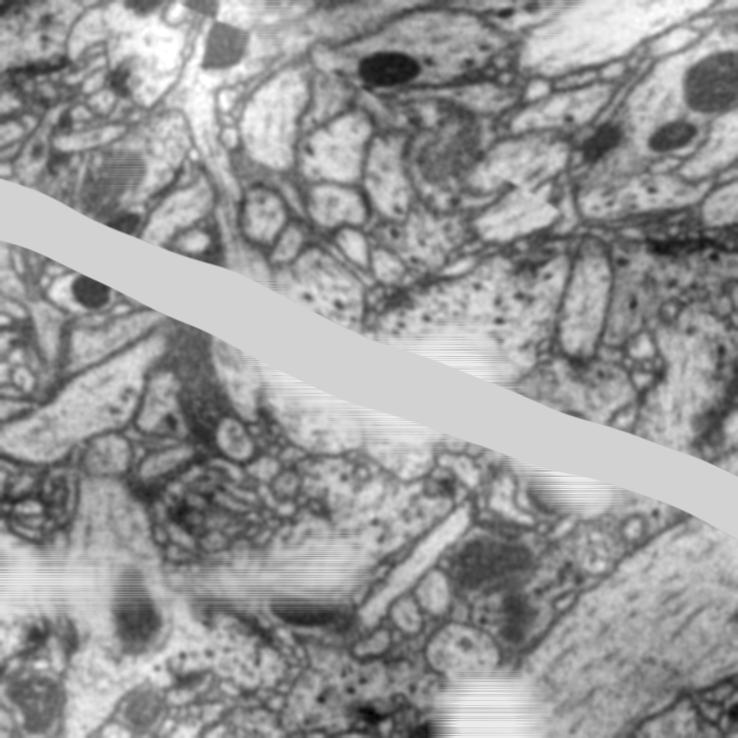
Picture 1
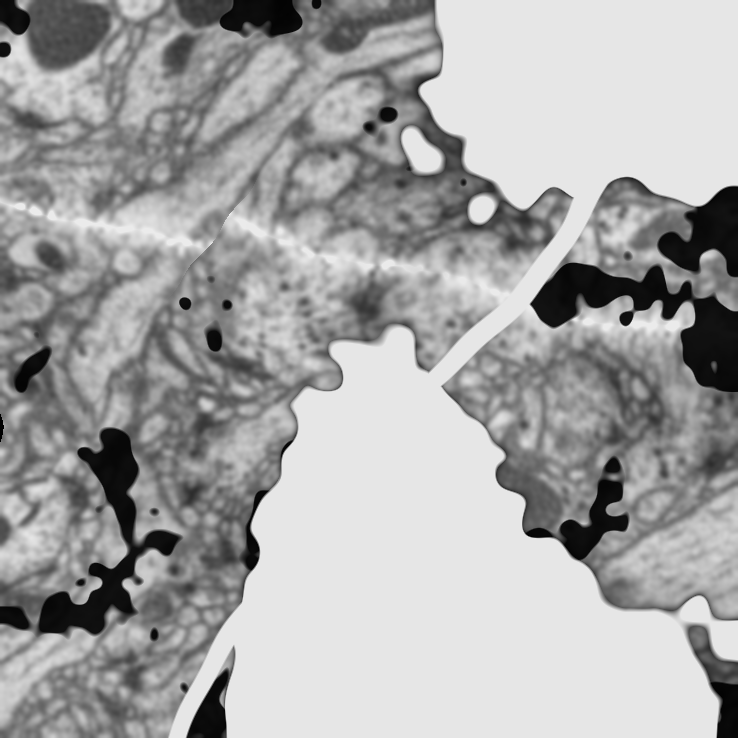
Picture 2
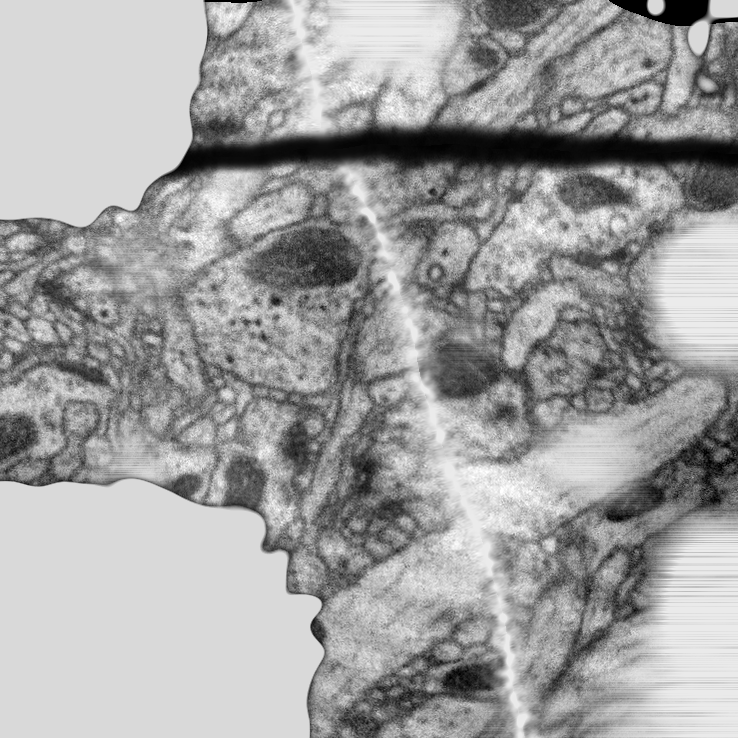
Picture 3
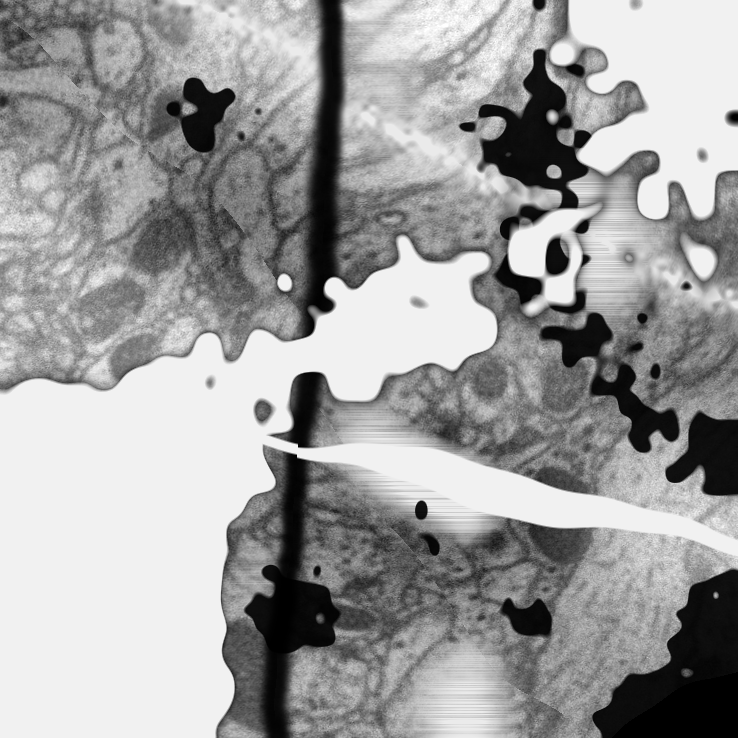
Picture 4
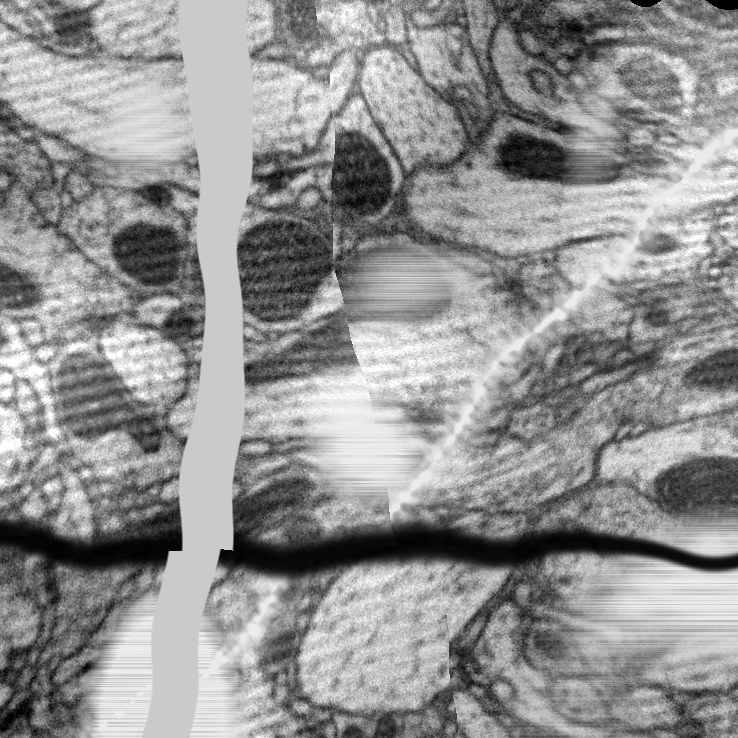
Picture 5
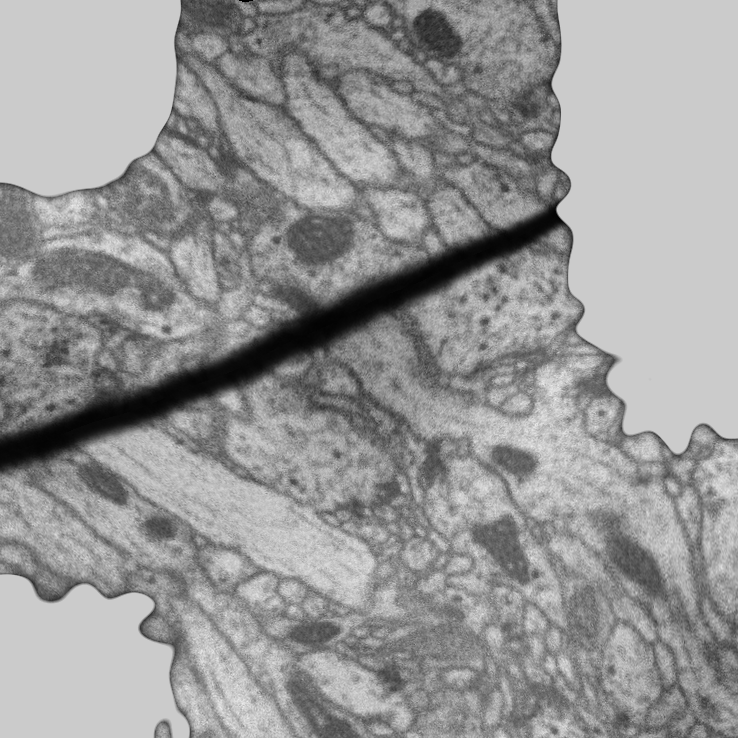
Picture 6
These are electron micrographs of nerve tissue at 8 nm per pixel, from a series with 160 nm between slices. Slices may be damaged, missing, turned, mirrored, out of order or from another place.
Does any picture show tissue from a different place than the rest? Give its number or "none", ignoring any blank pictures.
5

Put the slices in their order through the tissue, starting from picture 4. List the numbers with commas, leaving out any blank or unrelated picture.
4, 1, 2, 6, 3

